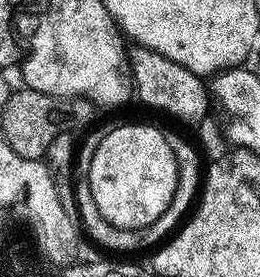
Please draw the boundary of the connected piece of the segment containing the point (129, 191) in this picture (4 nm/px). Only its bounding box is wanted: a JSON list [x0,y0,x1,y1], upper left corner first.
[85,123,179,233]

